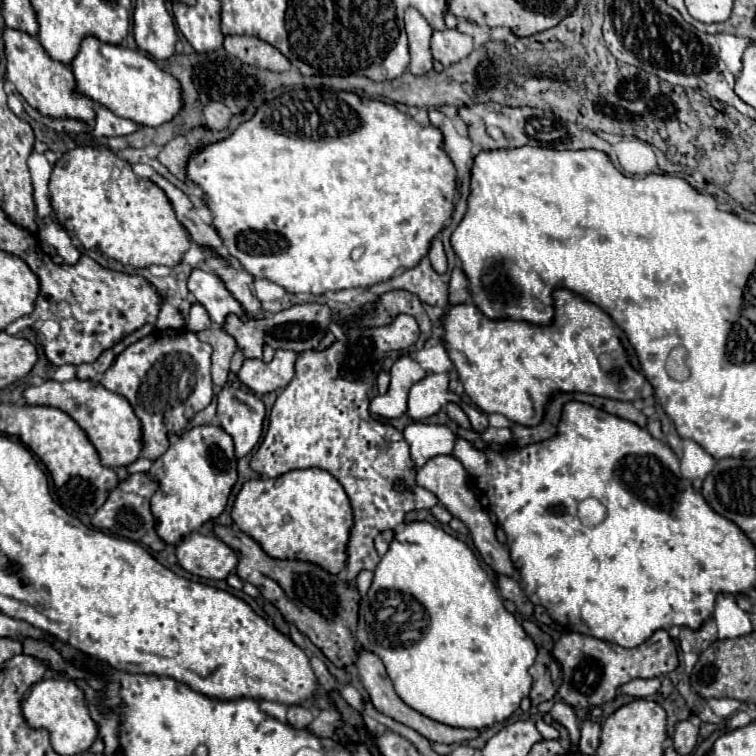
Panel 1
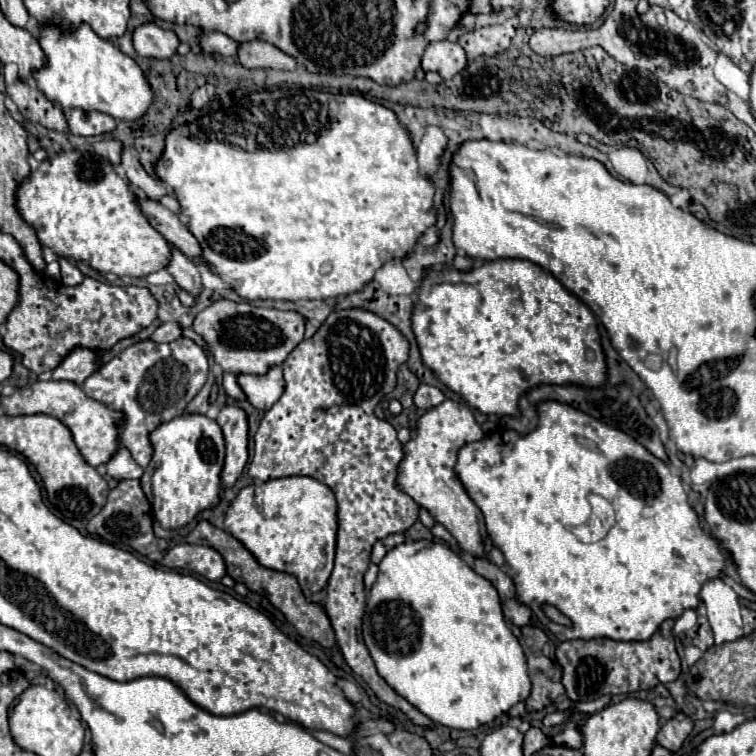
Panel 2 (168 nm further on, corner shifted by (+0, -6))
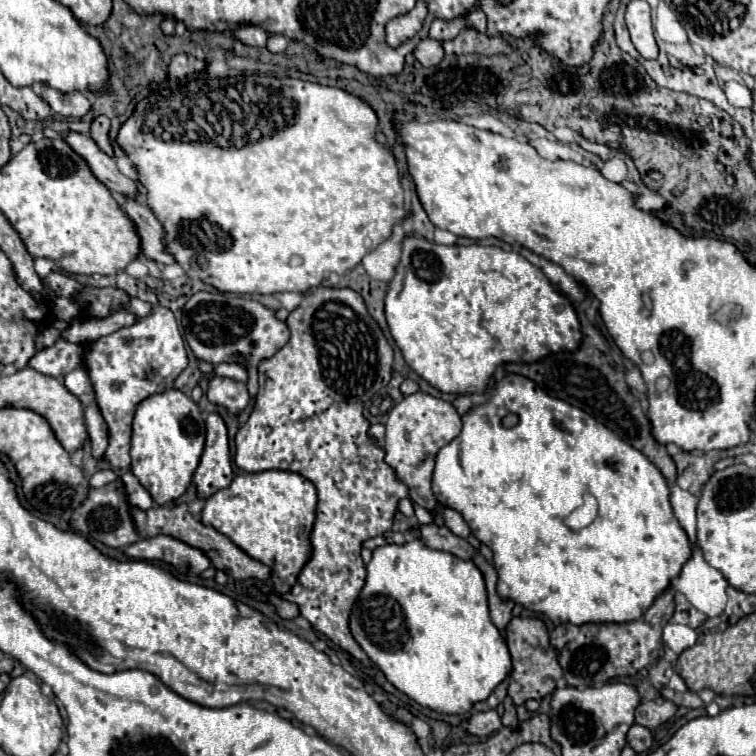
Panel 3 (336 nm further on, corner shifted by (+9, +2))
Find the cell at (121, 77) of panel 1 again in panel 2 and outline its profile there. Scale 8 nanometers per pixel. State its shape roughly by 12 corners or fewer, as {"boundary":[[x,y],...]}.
{"boundary":[[37,24],[39,92],[137,120],[151,88],[89,24]]}

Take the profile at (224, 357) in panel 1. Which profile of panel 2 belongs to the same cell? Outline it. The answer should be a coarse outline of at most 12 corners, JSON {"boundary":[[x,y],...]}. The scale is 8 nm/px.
{"boundary":[[177,322],[155,328],[153,342],[171,342],[181,336]]}

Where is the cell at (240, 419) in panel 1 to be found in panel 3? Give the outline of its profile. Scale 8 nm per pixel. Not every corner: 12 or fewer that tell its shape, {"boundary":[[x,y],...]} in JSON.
{"boundary":[[206,418],[206,448],[194,482],[210,498],[232,482],[228,428]]}

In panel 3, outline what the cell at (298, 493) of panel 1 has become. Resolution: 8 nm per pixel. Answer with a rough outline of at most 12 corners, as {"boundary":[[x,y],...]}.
{"boundary":[[286,470],[242,474],[202,522],[290,592],[312,556],[318,492]]}

